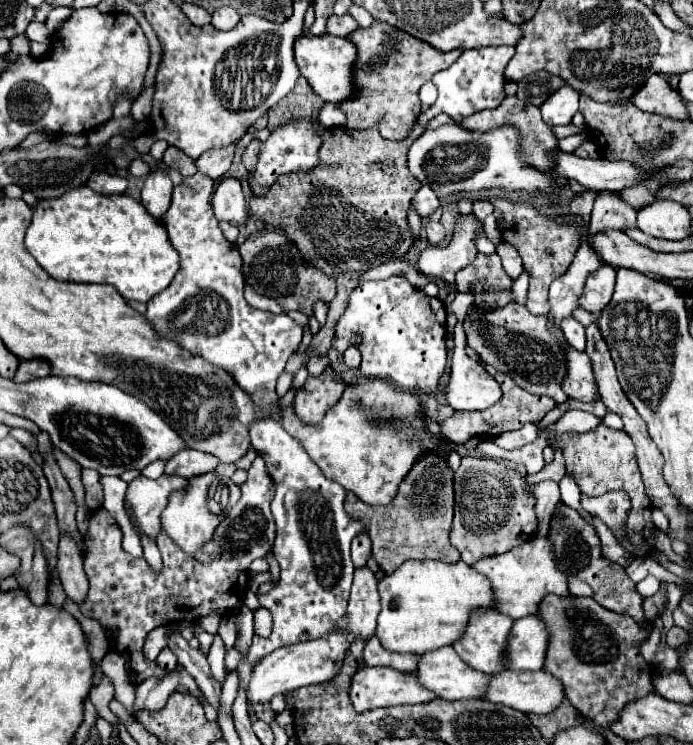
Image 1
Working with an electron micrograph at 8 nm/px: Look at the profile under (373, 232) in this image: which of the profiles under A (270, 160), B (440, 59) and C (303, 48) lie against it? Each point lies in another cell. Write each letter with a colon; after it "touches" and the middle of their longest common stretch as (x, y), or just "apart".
A: touches (297, 170)
B: touches (378, 130)
C: touches (313, 90)

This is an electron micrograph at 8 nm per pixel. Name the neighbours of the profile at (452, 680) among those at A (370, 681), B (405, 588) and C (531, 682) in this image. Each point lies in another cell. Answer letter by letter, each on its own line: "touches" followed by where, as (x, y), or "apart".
A: touches (422, 685)
B: touches (434, 649)
C: touches (486, 687)

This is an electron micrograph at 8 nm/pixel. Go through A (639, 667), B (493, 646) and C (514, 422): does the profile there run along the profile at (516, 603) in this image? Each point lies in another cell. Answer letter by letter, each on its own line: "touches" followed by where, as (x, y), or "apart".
A: touches (545, 595)
B: touches (502, 613)
C: apart

